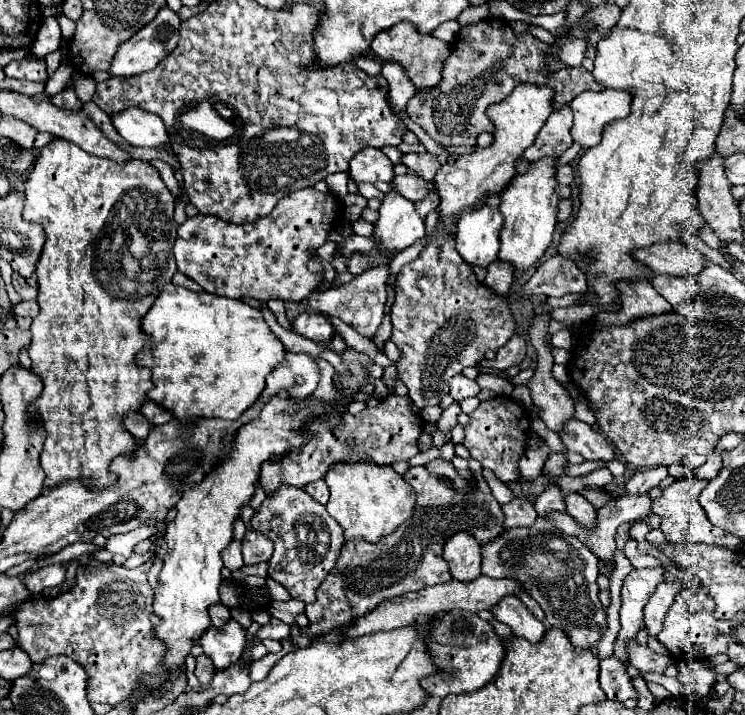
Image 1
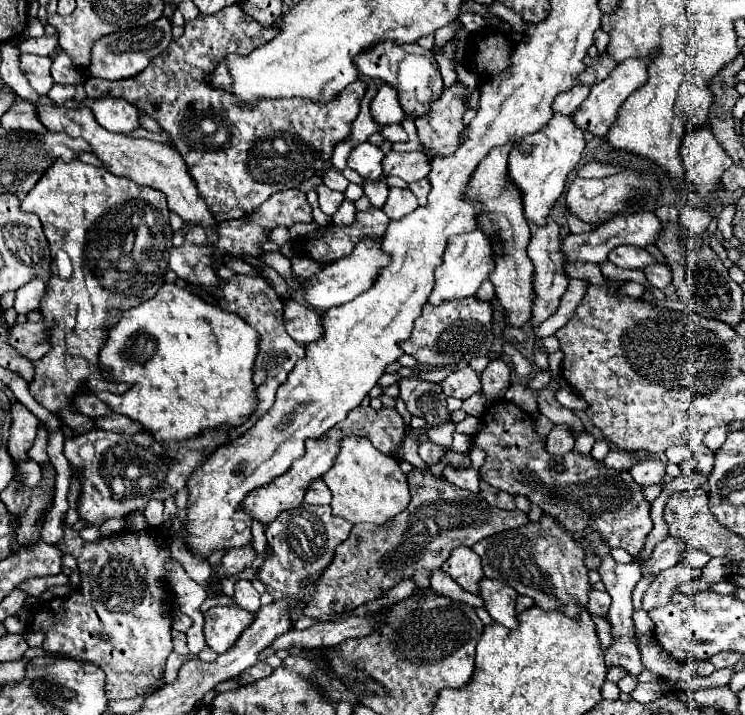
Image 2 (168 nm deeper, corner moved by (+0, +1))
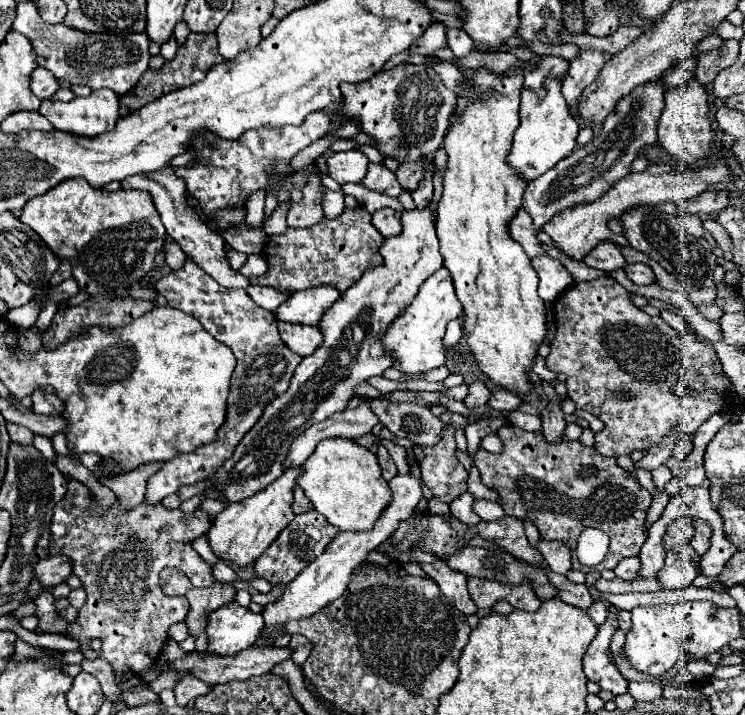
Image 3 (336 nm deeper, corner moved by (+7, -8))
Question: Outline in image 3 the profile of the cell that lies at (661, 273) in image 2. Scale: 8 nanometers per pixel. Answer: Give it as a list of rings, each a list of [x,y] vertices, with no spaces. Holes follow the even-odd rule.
[[[644,262],[628,264],[628,266],[624,268],[624,272],[626,272],[626,276],[628,276],[634,284],[638,284],[638,286],[648,286],[648,284],[652,284],[652,282],[656,280],[652,268],[650,268],[648,264],[644,264]]]

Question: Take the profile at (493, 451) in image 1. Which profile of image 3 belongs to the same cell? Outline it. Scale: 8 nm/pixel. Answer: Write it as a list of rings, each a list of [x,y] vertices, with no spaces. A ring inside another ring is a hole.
[[[502,426],[496,432],[496,436],[504,442],[504,450],[500,454],[492,454],[480,448],[478,454],[474,456],[474,464],[482,474],[482,482],[500,496],[502,508],[508,516],[514,516],[520,520],[526,520],[526,518],[532,520],[540,532],[540,538],[558,540],[564,546],[568,546],[570,552],[574,552],[576,540],[582,530],[590,526],[604,530],[610,536],[610,548],[602,564],[590,568],[580,564],[578,558],[572,556],[572,570],[580,570],[584,574],[602,572],[606,568],[614,570],[620,560],[628,556],[638,556],[642,544],[648,538],[648,530],[644,522],[646,522],[646,512],[652,504],[652,494],[646,488],[642,488],[630,472],[620,468],[616,464],[616,458],[606,458],[600,452],[596,452],[596,448],[584,446],[582,442],[564,440],[562,444],[554,446],[554,444],[548,444],[540,432],[524,432],[514,426]]]

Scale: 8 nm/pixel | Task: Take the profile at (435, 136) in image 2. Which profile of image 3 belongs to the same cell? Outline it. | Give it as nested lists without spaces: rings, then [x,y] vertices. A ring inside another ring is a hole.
[[[424,158],[424,160],[416,160],[412,164],[400,164],[398,170],[396,170],[396,176],[400,180],[400,184],[412,192],[416,188],[416,184],[424,178],[424,172],[426,172],[426,160],[430,158]]]

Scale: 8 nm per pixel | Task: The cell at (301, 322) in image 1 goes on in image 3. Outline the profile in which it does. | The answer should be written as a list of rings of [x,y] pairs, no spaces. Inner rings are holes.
[[[278,322],[282,342],[296,354],[308,356],[322,344],[322,332],[316,326],[302,326],[292,322]]]

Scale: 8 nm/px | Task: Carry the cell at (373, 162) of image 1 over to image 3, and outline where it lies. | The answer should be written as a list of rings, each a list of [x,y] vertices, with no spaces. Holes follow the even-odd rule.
[[[360,150],[338,152],[328,158],[330,176],[340,184],[360,182],[366,176],[366,168],[368,168],[368,158]]]

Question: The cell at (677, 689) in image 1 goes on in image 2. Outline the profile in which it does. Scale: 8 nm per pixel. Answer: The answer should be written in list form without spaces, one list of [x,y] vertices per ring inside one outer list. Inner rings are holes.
[[[587,531],[587,539],[595,547],[595,553],[603,559],[603,563],[601,563],[601,567],[597,571],[601,573],[601,579],[603,579],[603,583],[607,587],[607,593],[611,595],[611,607],[607,611],[607,619],[611,623],[613,645],[607,647],[607,651],[605,651],[605,665],[607,667],[623,667],[629,675],[639,675],[645,667],[641,663],[641,655],[639,655],[637,641],[635,641],[635,625],[633,625],[633,619],[631,619],[631,613],[633,613],[631,591],[635,589],[637,581],[641,579],[641,565],[637,561],[631,561],[627,565],[615,563],[613,557],[611,557],[611,553],[609,553],[609,547],[605,543],[601,543],[601,537],[595,535],[593,531]]]

